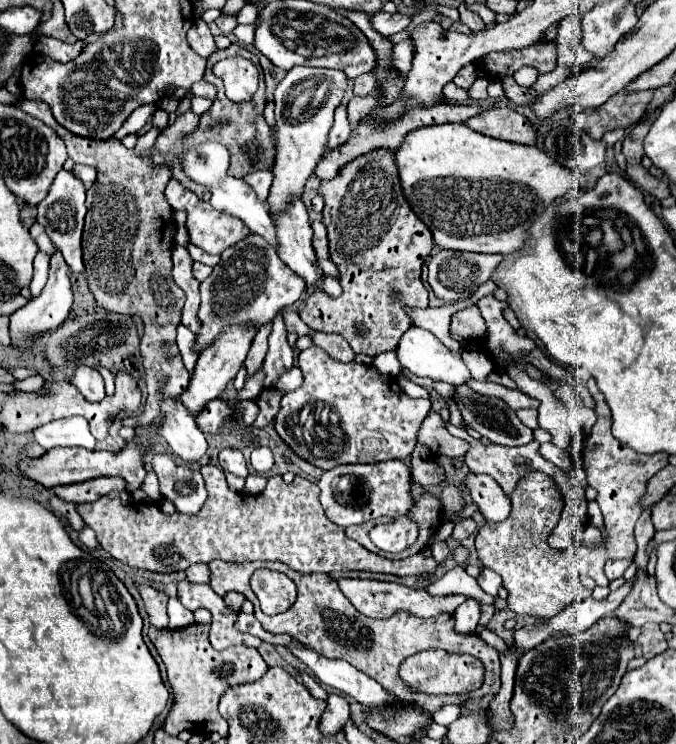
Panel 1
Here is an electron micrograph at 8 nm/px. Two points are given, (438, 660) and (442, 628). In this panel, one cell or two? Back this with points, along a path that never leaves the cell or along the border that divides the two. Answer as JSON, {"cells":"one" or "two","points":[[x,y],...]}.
{"cells":"two","points":[[478,660],[472,655],[457,655],[440,649],[428,650],[418,652],[406,658],[401,663],[400,671]]}

